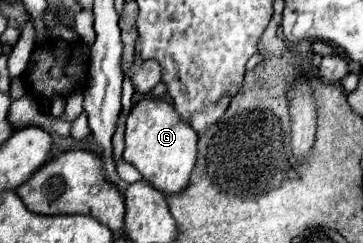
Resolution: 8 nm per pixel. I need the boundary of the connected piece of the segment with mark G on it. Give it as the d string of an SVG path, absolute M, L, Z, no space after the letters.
M144 97L134 105L126 121L124 159L132 163L158 191L174 195L188 185L196 163L196 141L196 131L190 127L190 123L180 121L176 109L168 101L162 97Z

